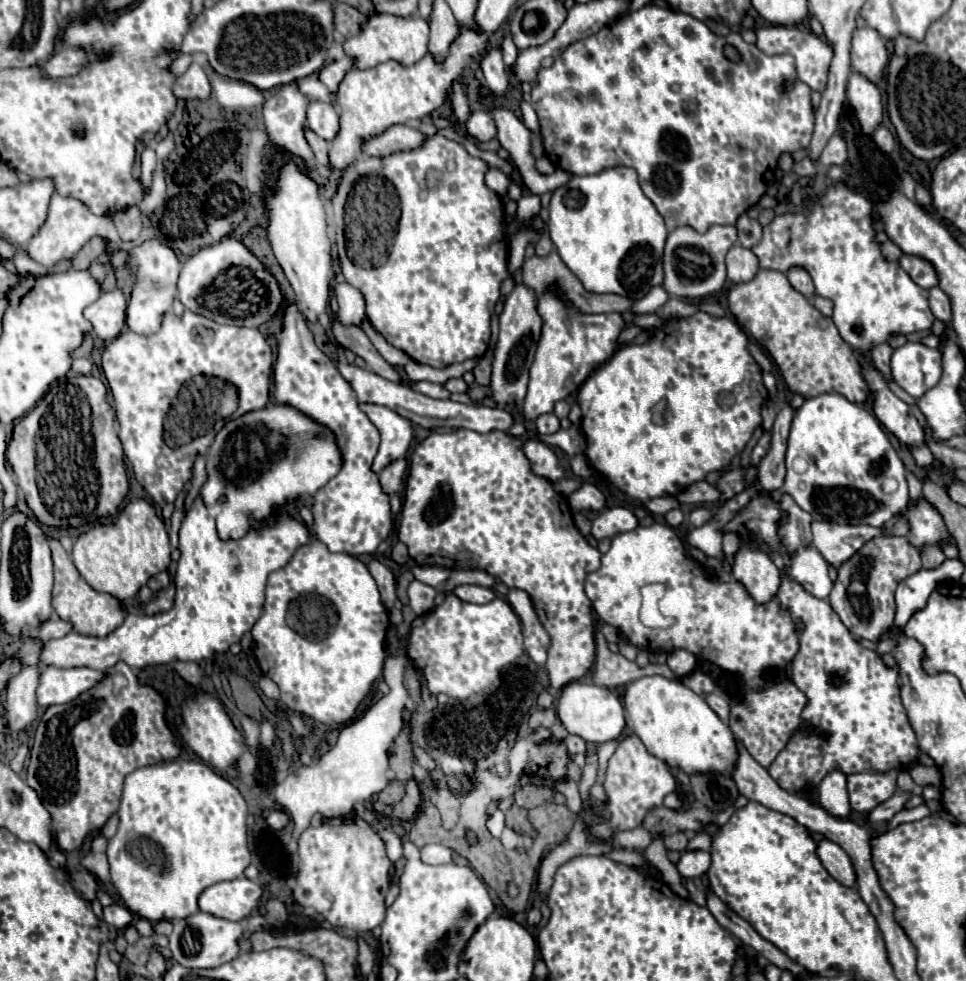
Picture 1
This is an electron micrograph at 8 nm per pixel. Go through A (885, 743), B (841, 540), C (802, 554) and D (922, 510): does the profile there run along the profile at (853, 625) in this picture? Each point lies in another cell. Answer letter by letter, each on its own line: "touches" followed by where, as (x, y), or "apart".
A: touches (841, 621)
B: touches (859, 549)
C: touches (831, 591)
D: touches (911, 543)

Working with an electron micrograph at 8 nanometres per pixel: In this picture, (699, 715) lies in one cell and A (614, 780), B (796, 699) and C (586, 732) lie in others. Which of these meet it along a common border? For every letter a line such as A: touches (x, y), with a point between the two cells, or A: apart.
A: touches (649, 752)
B: touches (733, 733)
C: touches (624, 713)

